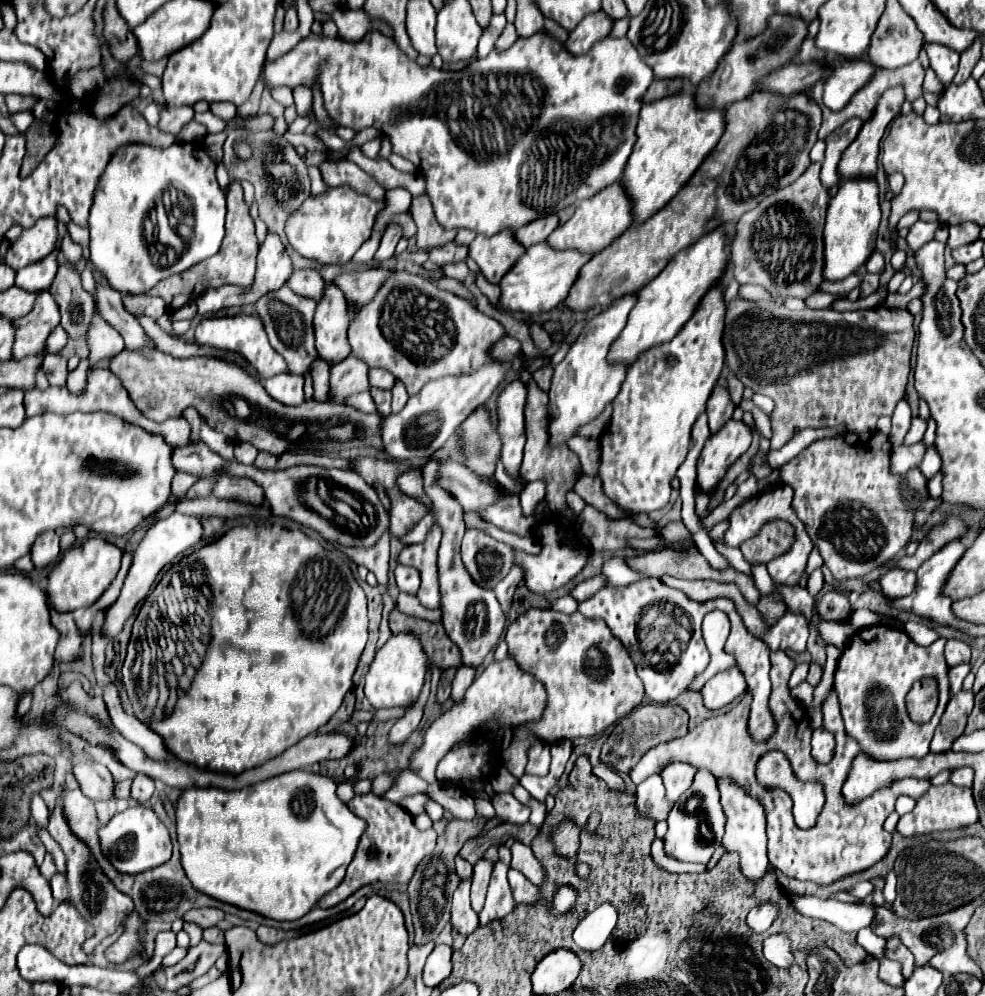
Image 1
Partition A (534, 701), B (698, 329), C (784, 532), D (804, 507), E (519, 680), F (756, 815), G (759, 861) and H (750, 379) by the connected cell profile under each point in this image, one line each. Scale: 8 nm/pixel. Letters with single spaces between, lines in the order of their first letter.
A E
B
C
D
F G
H

